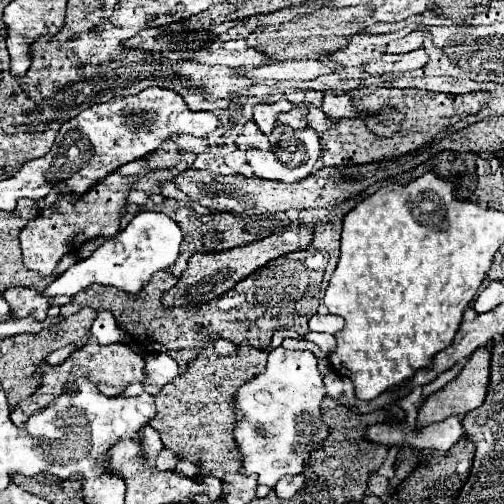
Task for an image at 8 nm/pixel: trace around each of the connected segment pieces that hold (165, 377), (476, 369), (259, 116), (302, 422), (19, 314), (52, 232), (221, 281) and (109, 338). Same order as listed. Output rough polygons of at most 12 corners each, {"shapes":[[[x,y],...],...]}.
{"shapes":[[[150,354],[146,384],[164,386],[178,376],[168,354]],[[492,344],[426,398],[418,426],[482,406],[490,384]],[[288,100],[254,106],[254,122],[268,136],[278,114],[294,106]],[[270,350],[236,392],[242,472],[270,488],[326,440],[312,352]],[[10,288],[10,316],[44,320],[50,298],[34,288]],[[110,174],[86,198],[60,198],[20,232],[26,268],[116,236],[132,176]],[[314,228],[194,254],[164,302],[206,302],[270,260],[306,250]],[[100,310],[92,334],[102,344],[128,342],[108,310]]]}

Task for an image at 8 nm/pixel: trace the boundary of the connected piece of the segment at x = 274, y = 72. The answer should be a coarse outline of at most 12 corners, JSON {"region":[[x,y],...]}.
{"region":[[318,60],[271,62],[244,70],[254,78],[307,81],[338,70]]}

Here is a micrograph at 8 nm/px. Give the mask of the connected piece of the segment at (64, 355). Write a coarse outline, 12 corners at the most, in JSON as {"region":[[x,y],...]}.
{"region":[[68,345],[54,351],[48,364],[58,366],[68,358],[74,347]]}

